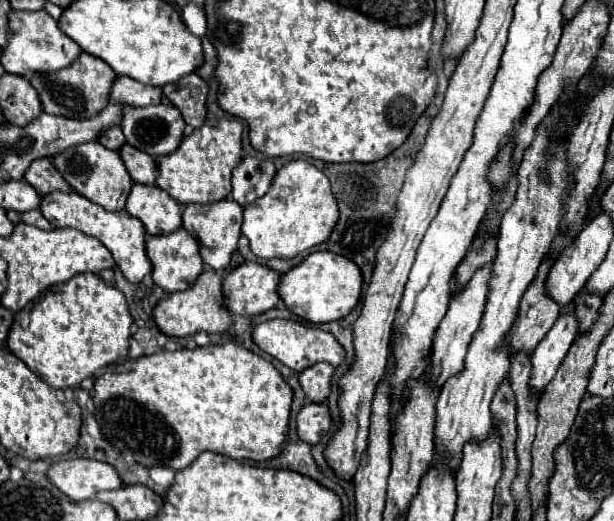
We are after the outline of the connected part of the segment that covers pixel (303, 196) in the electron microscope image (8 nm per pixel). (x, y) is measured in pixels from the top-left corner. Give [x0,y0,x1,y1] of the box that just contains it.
[241,160,339,258]

